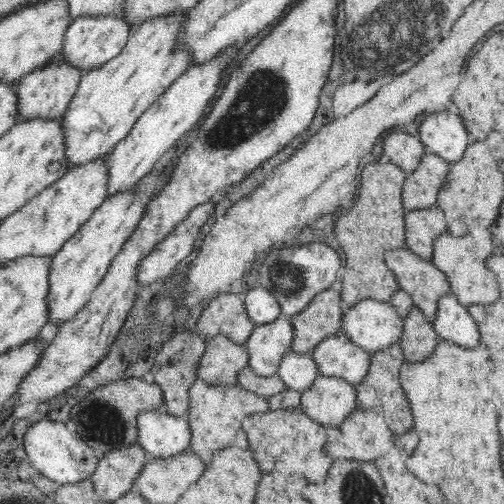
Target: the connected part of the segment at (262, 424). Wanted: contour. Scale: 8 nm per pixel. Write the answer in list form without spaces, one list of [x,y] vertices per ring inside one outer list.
[[[280,408],[280,410],[269,409],[266,412],[258,412],[253,416],[244,418],[242,427],[249,441],[249,450],[254,452],[260,466],[270,468],[272,460],[274,462],[282,460],[282,462],[286,462],[282,466],[290,464],[308,482],[312,482],[312,484],[324,482],[328,468],[330,468],[330,462],[332,462],[332,458],[324,454],[324,444],[326,444],[324,428],[326,426],[311,420],[302,408],[288,408],[286,410]]]

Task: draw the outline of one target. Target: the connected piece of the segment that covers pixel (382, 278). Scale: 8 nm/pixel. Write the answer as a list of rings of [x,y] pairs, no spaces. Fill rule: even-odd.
[[[369,163],[364,167],[362,174],[362,188],[360,196],[354,202],[354,208],[350,210],[350,216],[346,222],[340,220],[340,228],[334,232],[340,246],[346,254],[346,265],[340,271],[342,281],[341,302],[344,306],[354,306],[362,299],[372,298],[380,302],[390,303],[390,298],[399,289],[394,272],[387,267],[383,254],[386,250],[405,248],[404,240],[404,214],[402,206],[402,186],[406,180],[405,173],[398,165]]]

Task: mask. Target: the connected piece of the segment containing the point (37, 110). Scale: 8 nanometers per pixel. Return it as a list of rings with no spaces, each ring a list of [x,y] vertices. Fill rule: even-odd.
[[[58,53],[46,65],[31,71],[17,83],[18,121],[30,118],[61,119],[81,82],[84,71],[65,62],[64,54]]]

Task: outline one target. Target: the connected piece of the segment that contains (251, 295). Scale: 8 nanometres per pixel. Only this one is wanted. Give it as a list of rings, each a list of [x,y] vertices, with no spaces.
[[[254,286],[243,295],[244,306],[255,325],[270,324],[282,316],[281,306],[275,296],[264,287]]]

